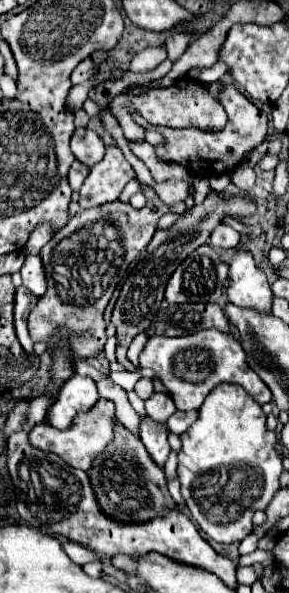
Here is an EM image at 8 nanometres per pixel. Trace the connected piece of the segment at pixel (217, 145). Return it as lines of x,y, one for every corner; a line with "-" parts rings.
223,84
219,90
219,102
227,112
227,124
219,132
203,132
197,128
153,128
163,134
165,144
155,148
155,156
161,162
177,162
185,166
193,176
209,178
233,172
245,158
247,152
257,148
267,138
267,114
249,102
233,84

